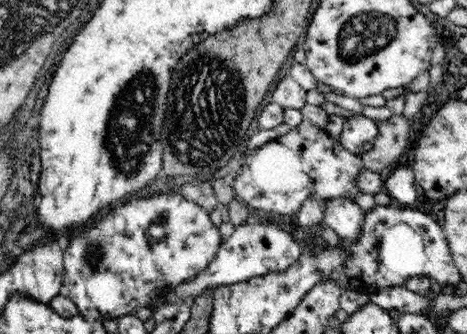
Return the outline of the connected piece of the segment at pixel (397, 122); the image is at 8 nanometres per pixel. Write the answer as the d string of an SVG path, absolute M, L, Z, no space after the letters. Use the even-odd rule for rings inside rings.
M390 114L386 120L374 122L378 133L373 139L372 148L363 152L362 160L365 168L378 174L385 174L404 156L408 155L413 137L409 134L409 127L414 119L406 119L403 114Z

